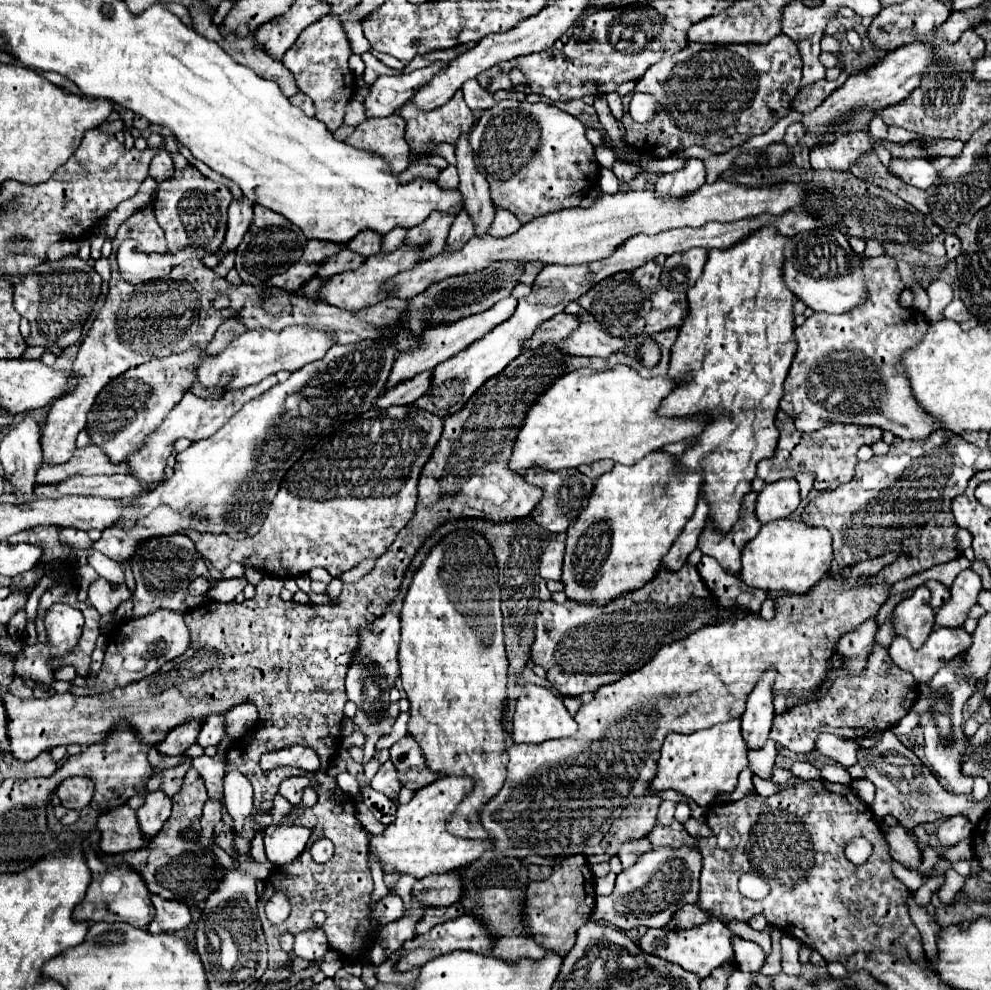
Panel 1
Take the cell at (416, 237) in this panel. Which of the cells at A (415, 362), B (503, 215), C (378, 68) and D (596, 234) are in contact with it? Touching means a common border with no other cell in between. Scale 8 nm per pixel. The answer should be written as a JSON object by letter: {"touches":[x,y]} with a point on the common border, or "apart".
{"A":"apart","B":"apart","C":"apart","D":{"touches":[434,255]}}

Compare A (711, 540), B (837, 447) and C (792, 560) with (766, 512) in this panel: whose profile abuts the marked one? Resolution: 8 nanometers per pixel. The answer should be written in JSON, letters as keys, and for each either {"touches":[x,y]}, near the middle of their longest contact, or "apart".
{"A":{"touches":[755,512]},"B":{"touches":[779,478]},"C":{"touches":[776,519]}}

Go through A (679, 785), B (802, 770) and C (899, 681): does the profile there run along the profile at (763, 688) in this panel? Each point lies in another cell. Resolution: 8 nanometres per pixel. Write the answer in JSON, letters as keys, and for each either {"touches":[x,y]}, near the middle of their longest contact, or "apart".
{"A":{"touches":[742,735]},"B":"apart","C":{"touches":[771,725]}}

